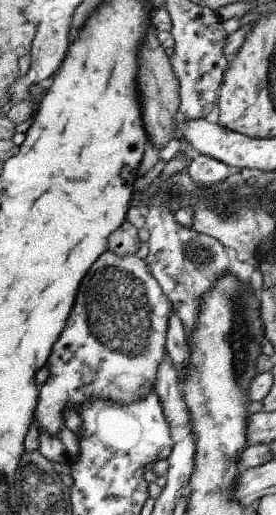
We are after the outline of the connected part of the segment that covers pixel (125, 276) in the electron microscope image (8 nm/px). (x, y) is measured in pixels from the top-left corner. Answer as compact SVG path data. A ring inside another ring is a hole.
M107 250L80 281L74 307L64 330L52 345L45 367L49 375L38 385L33 424L58 438L62 409L78 411L83 402L104 398L126 404L142 398L153 387L158 363L165 353L165 328L171 304L149 273L144 260L118 256Z

